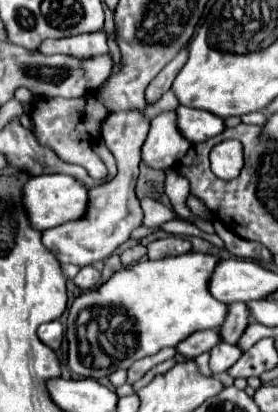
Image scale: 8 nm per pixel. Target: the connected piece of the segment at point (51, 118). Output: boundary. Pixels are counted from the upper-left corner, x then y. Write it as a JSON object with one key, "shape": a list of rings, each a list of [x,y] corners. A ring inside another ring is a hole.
{"shape":[[[90,93],[90,97],[84,95],[78,99],[38,99],[36,109],[34,110],[33,106],[30,115],[34,123],[33,133],[40,143],[58,151],[60,159],[82,165],[92,179],[106,179],[108,169],[90,147],[90,141],[100,135],[100,127],[104,123],[106,113],[108,111],[98,101],[98,95]],[[88,129],[90,129],[90,133],[88,133]]]}

